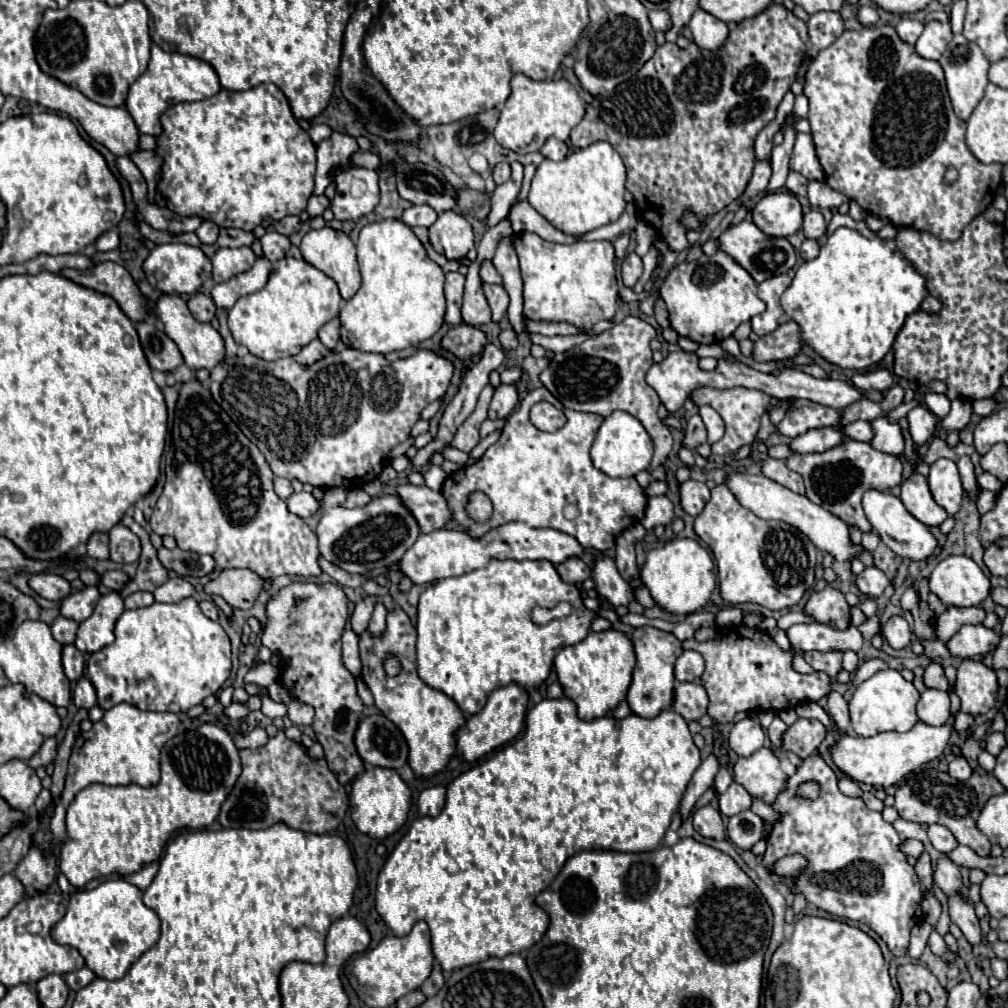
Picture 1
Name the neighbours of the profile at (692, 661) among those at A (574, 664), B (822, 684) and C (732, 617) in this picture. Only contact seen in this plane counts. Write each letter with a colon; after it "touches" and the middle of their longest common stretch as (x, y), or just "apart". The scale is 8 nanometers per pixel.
A: apart
B: touches (701, 656)
C: apart

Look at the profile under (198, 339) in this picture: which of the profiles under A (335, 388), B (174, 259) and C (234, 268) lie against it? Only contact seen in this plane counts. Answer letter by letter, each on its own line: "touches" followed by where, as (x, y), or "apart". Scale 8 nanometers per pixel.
A: touches (216, 364)
B: touches (173, 292)
C: apart

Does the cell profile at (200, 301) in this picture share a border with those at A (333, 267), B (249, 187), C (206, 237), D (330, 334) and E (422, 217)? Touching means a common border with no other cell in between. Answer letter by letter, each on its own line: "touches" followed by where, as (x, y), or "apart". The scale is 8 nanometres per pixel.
A: apart
B: apart
C: apart
D: apart
E: apart

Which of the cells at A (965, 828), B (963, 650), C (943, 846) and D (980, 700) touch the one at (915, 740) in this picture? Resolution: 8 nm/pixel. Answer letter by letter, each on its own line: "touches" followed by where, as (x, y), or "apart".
A: touches (909, 775)
B: apart
C: apart
D: touches (958, 696)

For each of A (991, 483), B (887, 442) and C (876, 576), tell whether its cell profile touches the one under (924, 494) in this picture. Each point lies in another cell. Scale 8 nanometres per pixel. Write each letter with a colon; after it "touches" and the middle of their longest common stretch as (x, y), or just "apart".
A: apart
B: apart
C: apart

